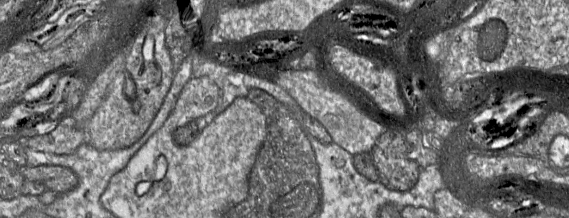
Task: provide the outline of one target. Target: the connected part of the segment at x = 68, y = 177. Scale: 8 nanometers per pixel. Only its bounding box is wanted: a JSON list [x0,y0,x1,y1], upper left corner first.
[20,165,78,193]

